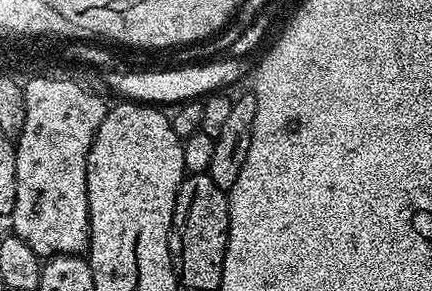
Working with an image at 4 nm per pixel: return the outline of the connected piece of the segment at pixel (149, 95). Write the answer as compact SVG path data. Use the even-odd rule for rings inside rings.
M210 58L193 62L190 68L169 68L166 72L121 72L113 80L118 97L129 102L152 102L157 106L176 105L194 98L204 98L218 90L228 89L228 84L241 80L250 71L250 61L245 58Z

